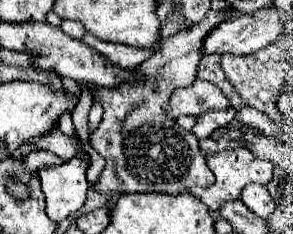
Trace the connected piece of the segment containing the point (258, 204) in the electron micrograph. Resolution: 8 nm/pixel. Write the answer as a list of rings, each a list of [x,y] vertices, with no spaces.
[[[249,185],[241,193],[241,201],[257,215],[257,217],[269,217],[275,211],[275,203],[267,191],[265,185]]]

